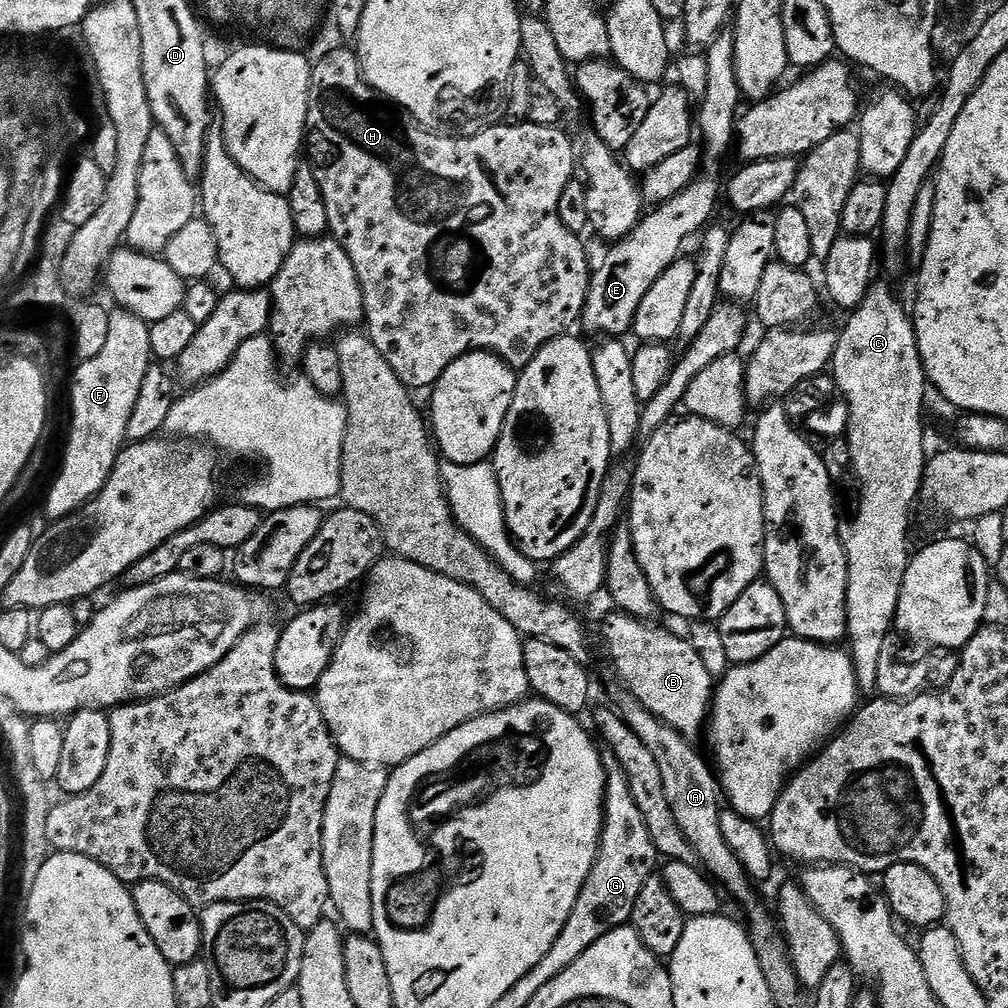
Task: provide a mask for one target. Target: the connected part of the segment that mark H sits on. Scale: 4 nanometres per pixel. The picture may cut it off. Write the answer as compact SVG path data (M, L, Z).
M351 47L336 48L312 65L312 85L308 99L308 131L306 160L326 201L326 218L331 239L337 240L354 262L354 274L362 286L366 334L378 346L378 354L390 362L390 370L409 390L431 389L438 378L459 356L467 352L492 352L517 370L524 368L554 338L577 327L584 315L588 288L592 284L593 269L588 268L588 252L583 239L563 225L559 217L559 203L563 191L574 178L578 168L578 152L563 127L538 126L527 122L497 122L473 136L454 136L433 132L418 123L399 104L385 100L364 80L360 57Z

